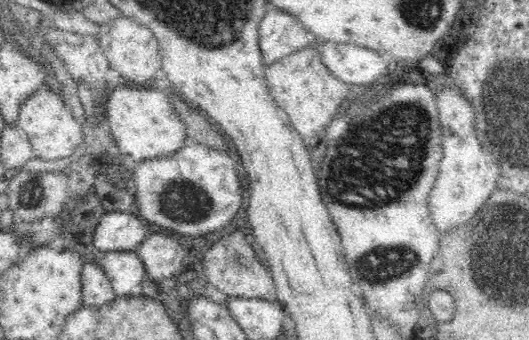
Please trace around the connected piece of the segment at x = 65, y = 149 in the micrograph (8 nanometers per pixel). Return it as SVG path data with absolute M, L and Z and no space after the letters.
M45 83L22 103L17 125L26 133L37 156L43 160L71 157L77 147L83 145L82 124L75 119L72 109L59 93L53 92Z

